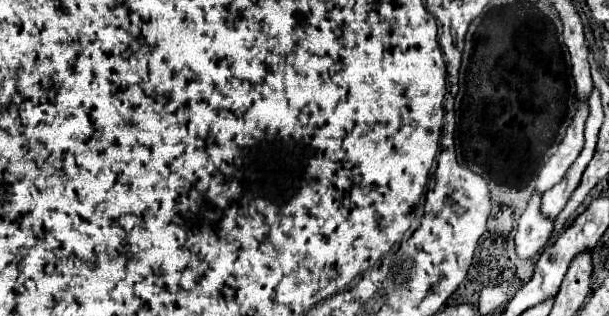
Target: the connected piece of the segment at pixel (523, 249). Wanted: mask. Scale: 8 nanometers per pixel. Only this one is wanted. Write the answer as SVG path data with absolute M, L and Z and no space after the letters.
M534 192L532 198L528 200L528 206L518 220L518 230L516 230L516 254L520 258L532 258L536 252L542 250L542 246L548 244L552 230L554 230L554 220L542 214L540 210L540 200L542 194Z

